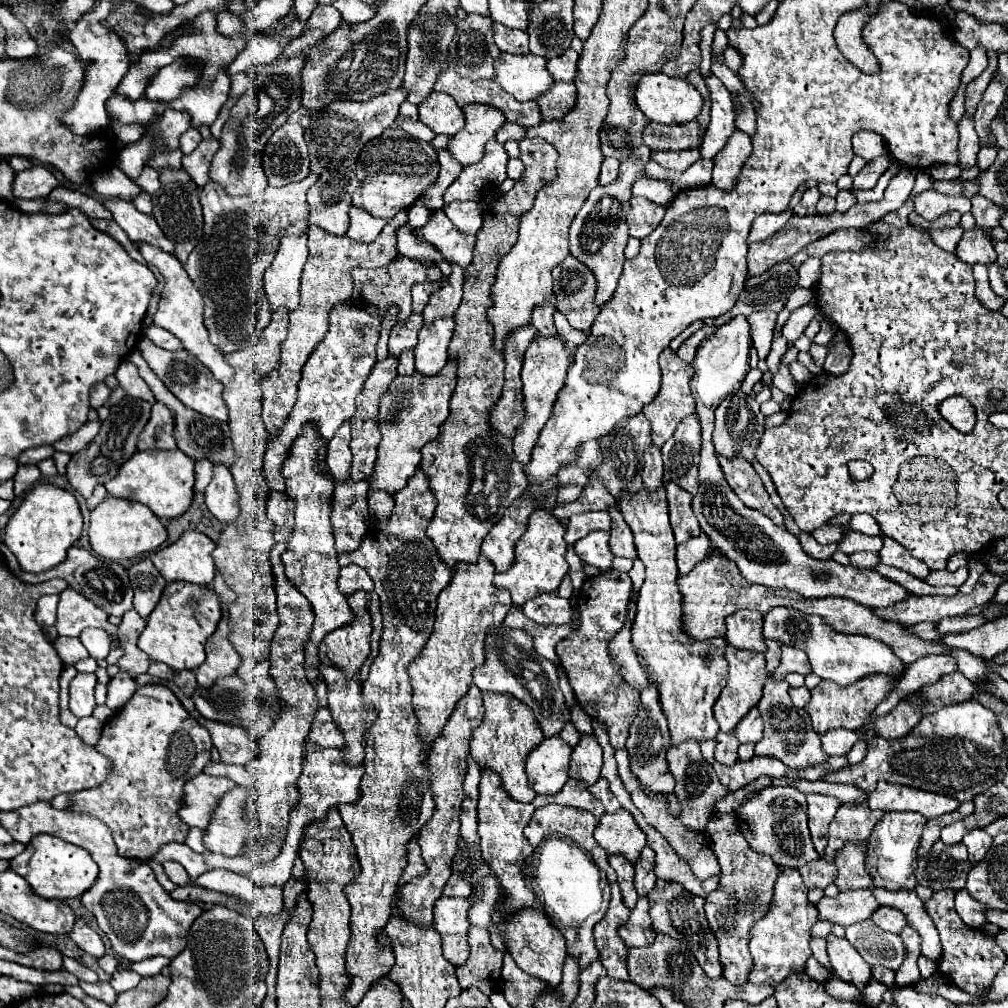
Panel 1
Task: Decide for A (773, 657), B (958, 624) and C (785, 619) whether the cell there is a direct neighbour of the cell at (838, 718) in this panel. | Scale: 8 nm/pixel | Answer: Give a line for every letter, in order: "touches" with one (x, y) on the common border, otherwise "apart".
A: apart
B: apart
C: touches (858, 679)

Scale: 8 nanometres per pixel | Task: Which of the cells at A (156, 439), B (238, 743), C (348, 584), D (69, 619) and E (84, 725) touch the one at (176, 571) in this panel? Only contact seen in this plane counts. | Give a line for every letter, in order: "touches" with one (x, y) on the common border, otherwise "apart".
A: apart
B: apart
C: apart
D: apart
E: apart

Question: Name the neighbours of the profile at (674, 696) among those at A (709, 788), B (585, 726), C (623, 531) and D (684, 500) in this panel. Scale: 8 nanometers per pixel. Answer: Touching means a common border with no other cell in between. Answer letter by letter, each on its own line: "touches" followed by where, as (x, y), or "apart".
A: touches (685, 741)
B: apart
C: touches (630, 528)
D: touches (668, 514)

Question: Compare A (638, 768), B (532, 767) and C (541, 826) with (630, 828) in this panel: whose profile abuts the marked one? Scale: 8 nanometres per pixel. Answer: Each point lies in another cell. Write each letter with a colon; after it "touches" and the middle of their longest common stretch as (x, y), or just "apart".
A: apart
B: apart
C: touches (597, 841)

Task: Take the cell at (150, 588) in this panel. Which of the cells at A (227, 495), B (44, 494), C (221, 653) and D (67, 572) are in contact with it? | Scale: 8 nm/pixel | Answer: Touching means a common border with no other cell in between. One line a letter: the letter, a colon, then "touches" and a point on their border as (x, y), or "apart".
A: apart
B: apart
C: apart
D: touches (131, 588)

